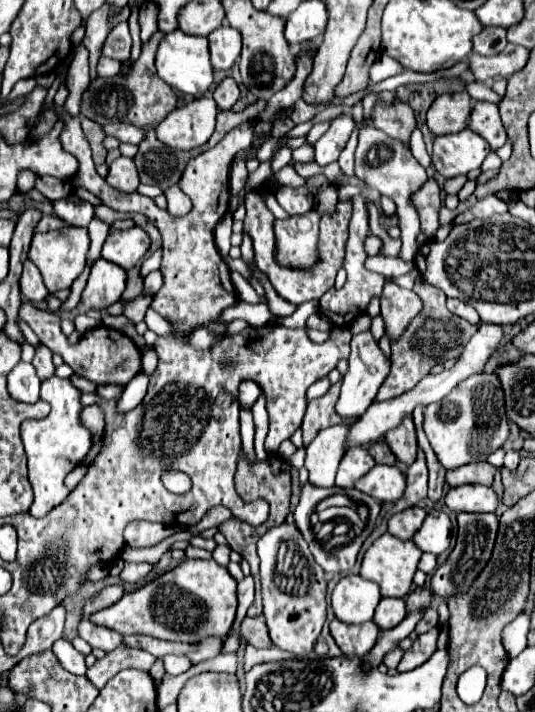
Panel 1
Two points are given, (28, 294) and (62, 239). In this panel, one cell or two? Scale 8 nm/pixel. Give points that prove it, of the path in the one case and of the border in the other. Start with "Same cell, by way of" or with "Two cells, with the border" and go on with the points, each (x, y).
Two cells, with the border (28, 259), (31, 260), (31, 262), (33, 262), (33, 264), (39, 269), (39, 272), (41, 272), (43, 282), (45, 283), (47, 290), (51, 294)

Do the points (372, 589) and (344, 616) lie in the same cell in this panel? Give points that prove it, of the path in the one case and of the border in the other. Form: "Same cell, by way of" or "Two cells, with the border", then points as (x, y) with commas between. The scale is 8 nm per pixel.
Same cell, by way of (356, 599)

